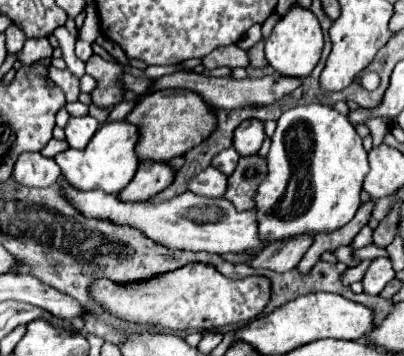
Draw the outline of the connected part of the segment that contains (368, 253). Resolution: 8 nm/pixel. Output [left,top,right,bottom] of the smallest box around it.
[354,244,388,261]

